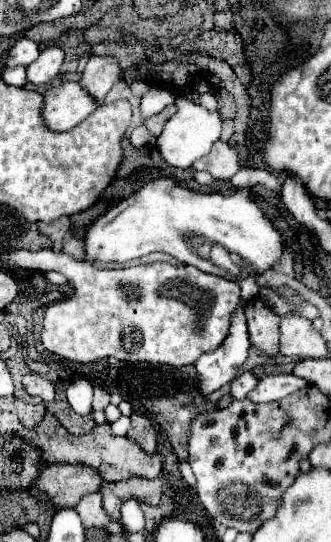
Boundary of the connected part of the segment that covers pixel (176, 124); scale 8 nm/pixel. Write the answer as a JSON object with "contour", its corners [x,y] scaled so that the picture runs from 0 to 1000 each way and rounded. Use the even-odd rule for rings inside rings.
{"contour":[[[547,177],[529,185],[529,196],[535,196],[535,207],[529,207],[523,218],[511,218],[498,225],[492,244],[474,255],[468,273],[480,277],[486,292],[511,306],[529,306],[529,310],[577,310],[577,303],[589,295],[601,295],[607,288],[619,288],[637,277],[644,262],[662,258],[662,251],[668,251],[668,218],[662,218],[662,210],[631,207],[613,196],[595,196],[595,192],[547,181]]]}

